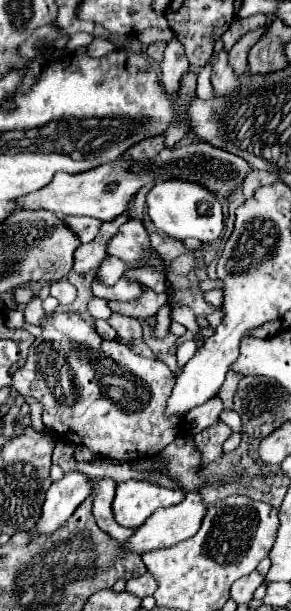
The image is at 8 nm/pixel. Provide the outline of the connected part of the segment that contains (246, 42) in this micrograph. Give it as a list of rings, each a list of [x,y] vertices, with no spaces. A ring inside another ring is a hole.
[[[264,28],[250,30],[230,48],[230,64],[236,72],[244,72],[248,68],[248,62],[246,62],[248,50],[252,48],[252,44],[256,44],[256,40],[262,36],[262,32],[264,32]]]

